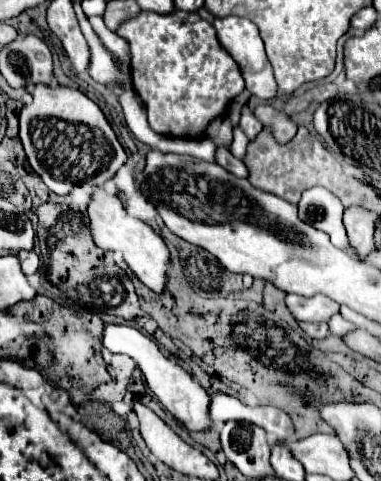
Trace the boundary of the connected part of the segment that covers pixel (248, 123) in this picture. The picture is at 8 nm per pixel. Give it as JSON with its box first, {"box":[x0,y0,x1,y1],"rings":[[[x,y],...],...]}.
{"box":[241,107,263,141],"rings":[[[245,107],[243,109],[243,113],[241,113],[241,129],[243,129],[243,133],[249,137],[249,141],[253,141],[255,137],[257,137],[257,133],[263,129],[263,125],[255,119],[255,115],[249,111],[249,107]]]}

